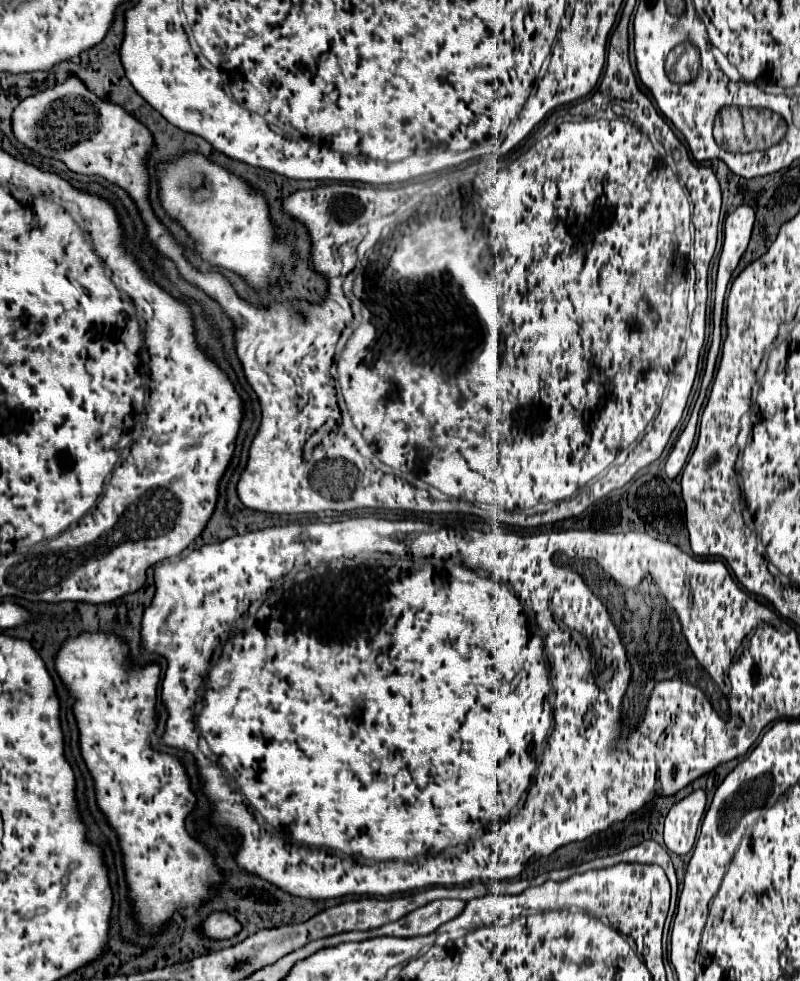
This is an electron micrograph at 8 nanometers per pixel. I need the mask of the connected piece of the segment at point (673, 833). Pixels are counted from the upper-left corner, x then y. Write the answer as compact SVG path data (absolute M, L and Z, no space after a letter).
M702 789L690 793L670 809L664 823L664 843L672 853L686 855L692 849L704 809L706 793Z

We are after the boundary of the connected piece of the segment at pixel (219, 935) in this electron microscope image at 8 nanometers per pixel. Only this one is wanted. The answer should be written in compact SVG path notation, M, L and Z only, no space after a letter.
M212 913L202 923L202 933L208 939L230 939L240 933L240 923L228 913Z

